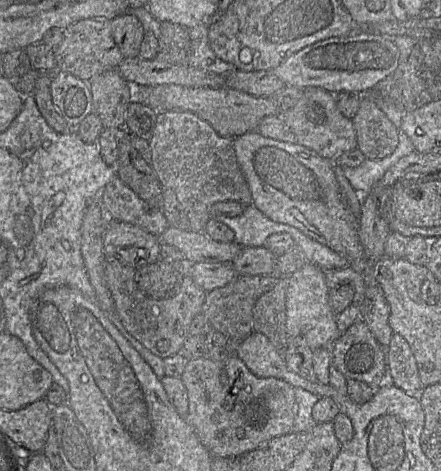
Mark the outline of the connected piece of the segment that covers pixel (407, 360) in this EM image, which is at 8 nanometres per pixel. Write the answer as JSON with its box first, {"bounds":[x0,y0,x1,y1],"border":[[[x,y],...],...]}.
{"bounds":[386,333,423,396],"border":[[[393,333],[386,349],[386,364],[395,386],[409,395],[419,396],[423,387],[416,359],[408,342],[398,333]]]}

